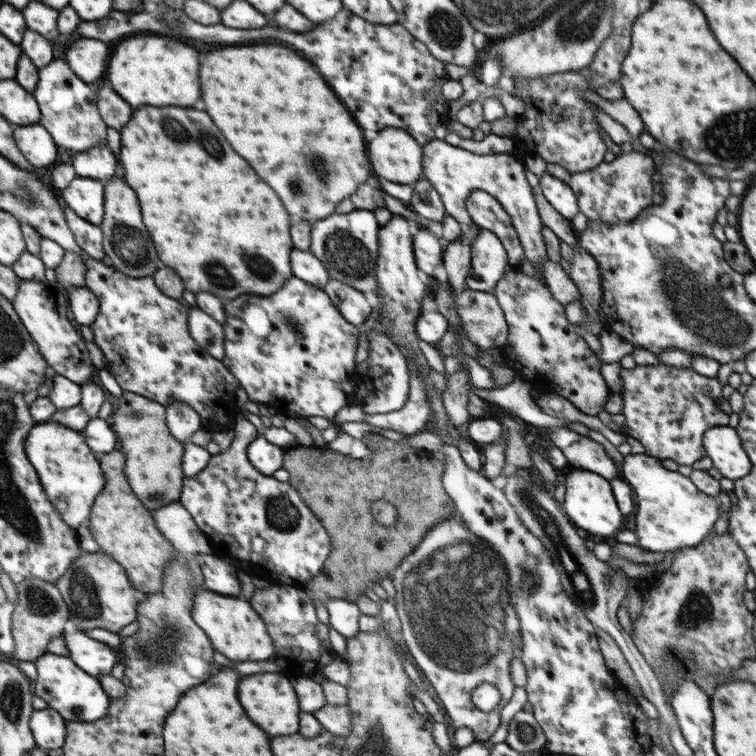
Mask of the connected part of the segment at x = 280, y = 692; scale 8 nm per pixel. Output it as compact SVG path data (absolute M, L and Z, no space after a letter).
M254 674L254 676L244 676L238 684L238 700L244 706L246 714L254 724L258 724L264 732L272 736L288 736L296 734L300 728L300 708L298 708L298 698L288 682L288 678L282 678L276 674Z

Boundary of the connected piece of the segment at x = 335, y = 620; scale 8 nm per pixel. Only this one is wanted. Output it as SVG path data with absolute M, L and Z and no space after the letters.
M333 598L324 603L328 609L329 628L336 630L342 636L356 637L360 635L360 610L356 604L344 599Z

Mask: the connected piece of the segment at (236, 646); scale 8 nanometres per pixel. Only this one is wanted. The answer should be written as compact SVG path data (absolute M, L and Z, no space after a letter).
M200 590L196 592L196 598L194 598L194 620L208 634L208 638L214 644L214 650L234 662L266 661L275 653L275 646L265 623L245 598L238 600L238 598L220 596L208 590Z

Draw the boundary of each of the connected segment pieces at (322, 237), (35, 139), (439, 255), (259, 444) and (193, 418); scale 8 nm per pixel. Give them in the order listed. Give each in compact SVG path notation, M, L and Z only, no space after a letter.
M354 210L323 218L320 222L312 222L310 252L321 260L332 280L338 280L362 294L373 297L378 290L376 279L376 258L378 258L378 231L380 224L372 211Z
M39 122L26 126L16 126L16 142L29 160L31 166L42 168L58 158L58 148L53 136Z
M415 228L412 242L415 261L420 273L432 278L434 268L443 263L444 241L430 234L426 228Z
M257 435L246 452L250 464L266 476L274 474L276 470L283 467L284 450L275 444L270 444L264 436Z
M178 400L170 402L165 407L165 413L170 434L184 445L190 443L192 434L202 427L198 412L184 402L178 402Z

